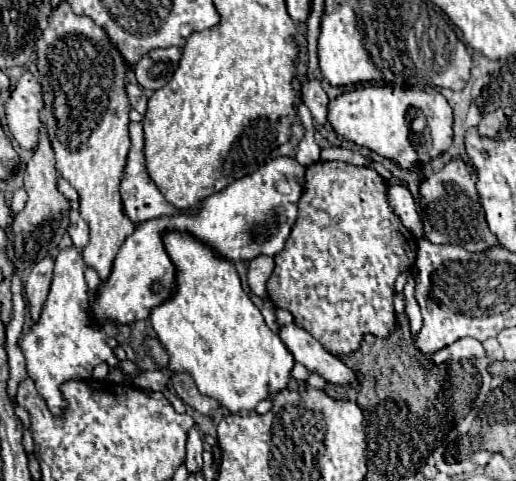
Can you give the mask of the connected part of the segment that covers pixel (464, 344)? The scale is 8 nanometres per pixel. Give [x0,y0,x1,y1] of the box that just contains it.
[431,338,485,364]

